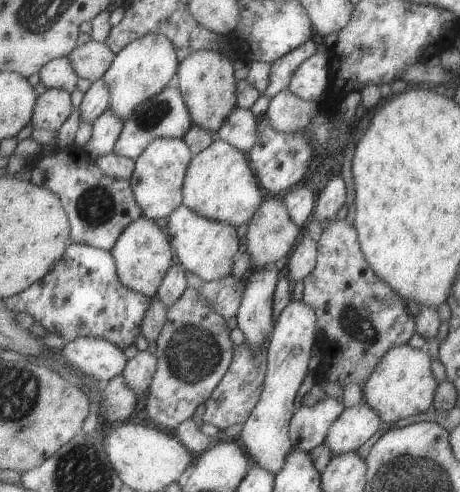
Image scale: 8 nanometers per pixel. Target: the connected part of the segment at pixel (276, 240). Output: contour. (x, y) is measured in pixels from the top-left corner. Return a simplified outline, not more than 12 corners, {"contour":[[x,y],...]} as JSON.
{"contour":[[281,196],[248,222],[251,269],[281,263],[299,234]]}

